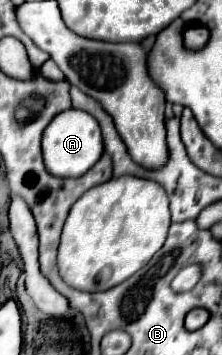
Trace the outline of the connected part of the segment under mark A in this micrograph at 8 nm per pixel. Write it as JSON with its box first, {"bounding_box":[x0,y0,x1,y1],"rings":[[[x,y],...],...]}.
{"bounding_box":[42,108,104,178],"rings":[[[70,108],[62,114],[54,116],[54,120],[46,126],[42,136],[42,154],[46,170],[56,178],[80,178],[84,176],[102,156],[104,144],[98,128],[98,120],[88,112]]]}

